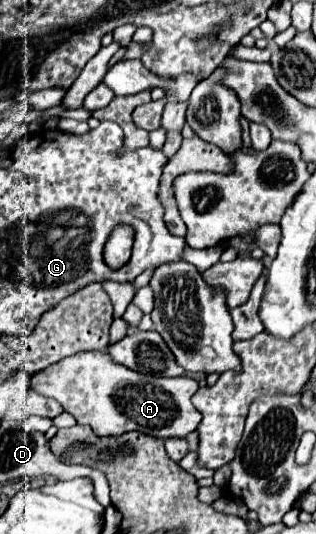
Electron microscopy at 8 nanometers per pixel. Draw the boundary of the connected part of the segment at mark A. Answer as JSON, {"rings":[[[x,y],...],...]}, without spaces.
{"rings":[[[79,352],[41,370],[33,378],[33,390],[57,400],[77,424],[87,424],[99,436],[121,436],[139,430],[153,438],[185,438],[197,430],[201,414],[191,404],[197,380],[189,376],[161,378],[139,374],[111,360],[107,352]]]}

